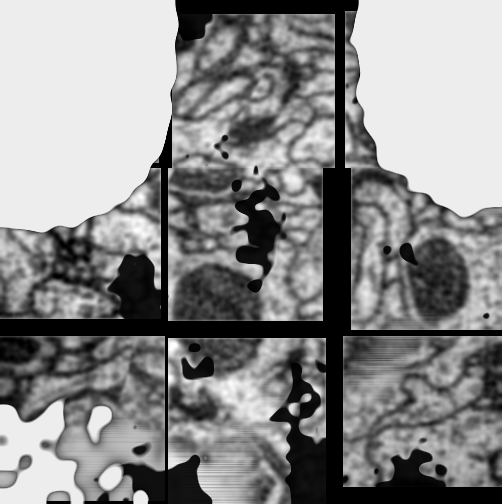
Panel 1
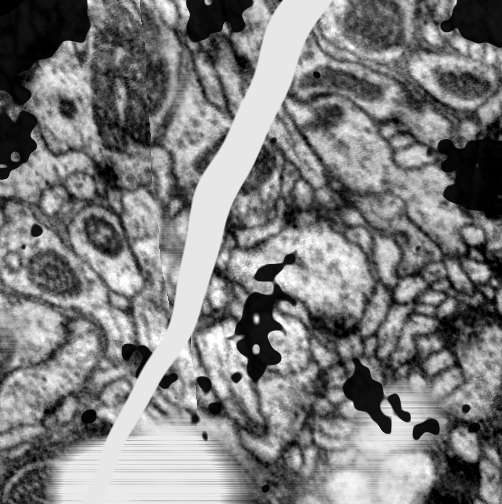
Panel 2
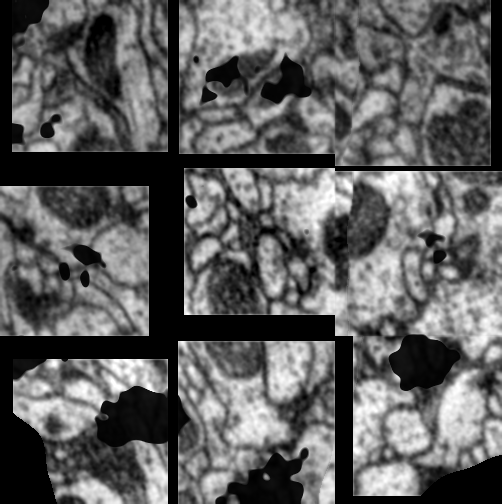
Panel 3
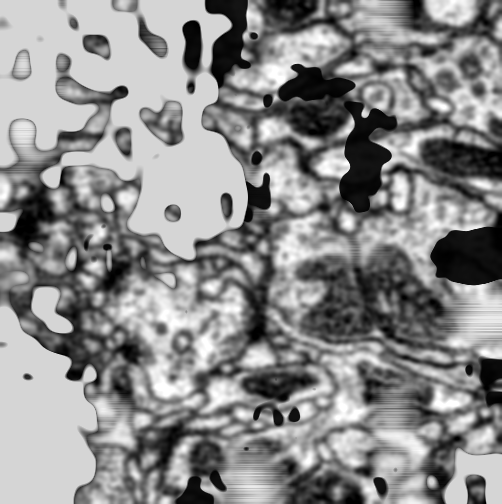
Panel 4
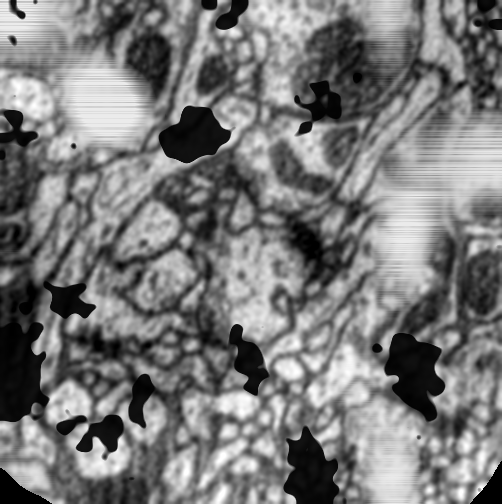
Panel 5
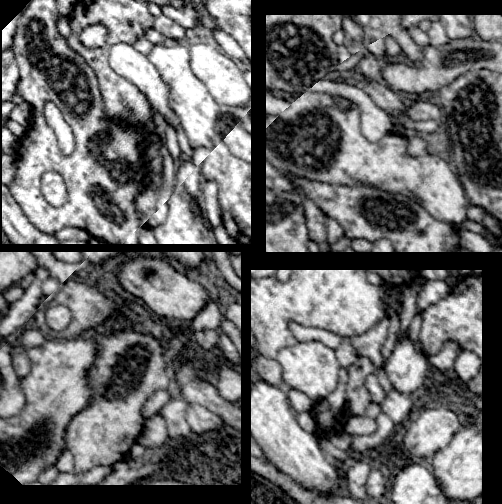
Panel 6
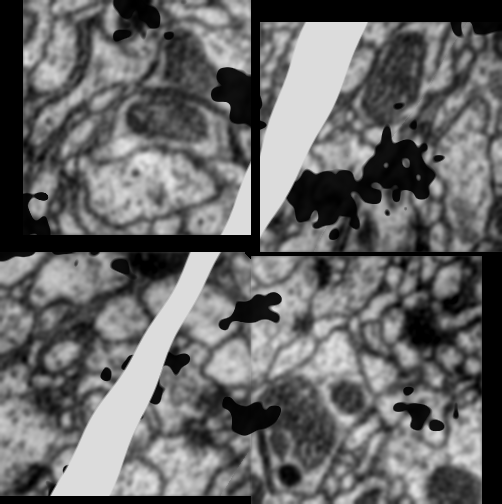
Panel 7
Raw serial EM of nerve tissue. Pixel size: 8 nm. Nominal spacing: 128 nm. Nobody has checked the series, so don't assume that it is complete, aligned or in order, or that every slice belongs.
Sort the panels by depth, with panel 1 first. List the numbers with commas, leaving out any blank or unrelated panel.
1, 3, 7, 4, 5, 2, 6

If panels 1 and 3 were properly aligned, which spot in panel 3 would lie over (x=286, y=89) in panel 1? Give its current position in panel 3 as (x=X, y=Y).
(x=70, y=304)

